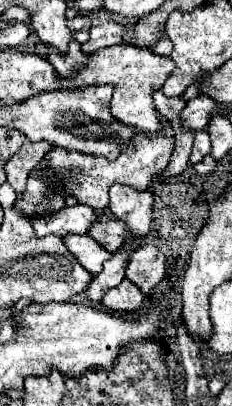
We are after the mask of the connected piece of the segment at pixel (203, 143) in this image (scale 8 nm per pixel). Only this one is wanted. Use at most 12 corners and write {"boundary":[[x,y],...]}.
{"boundary":[[205,130],[193,134],[193,152],[189,162],[201,162],[211,150]]}

